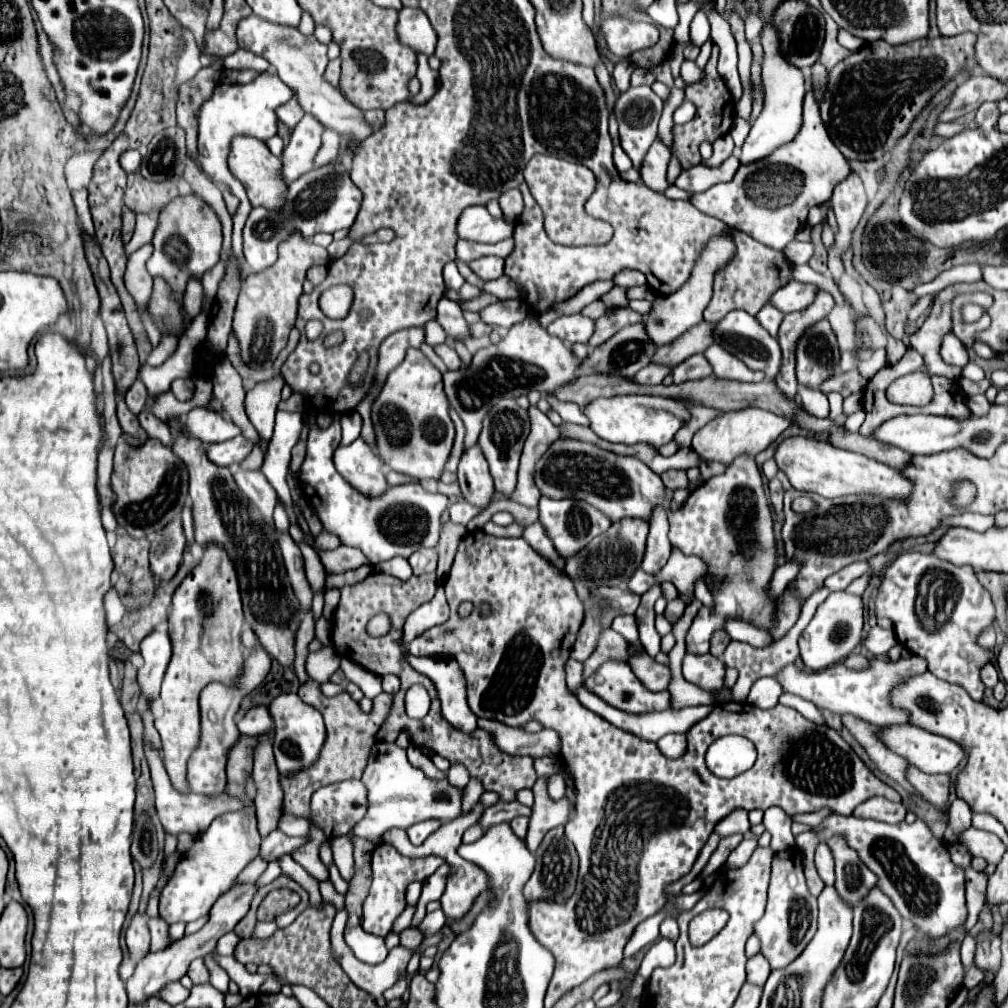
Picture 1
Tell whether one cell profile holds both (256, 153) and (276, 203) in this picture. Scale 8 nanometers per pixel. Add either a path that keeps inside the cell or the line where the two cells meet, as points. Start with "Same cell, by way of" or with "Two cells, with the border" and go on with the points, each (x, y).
Same cell, by way of (259, 178)

